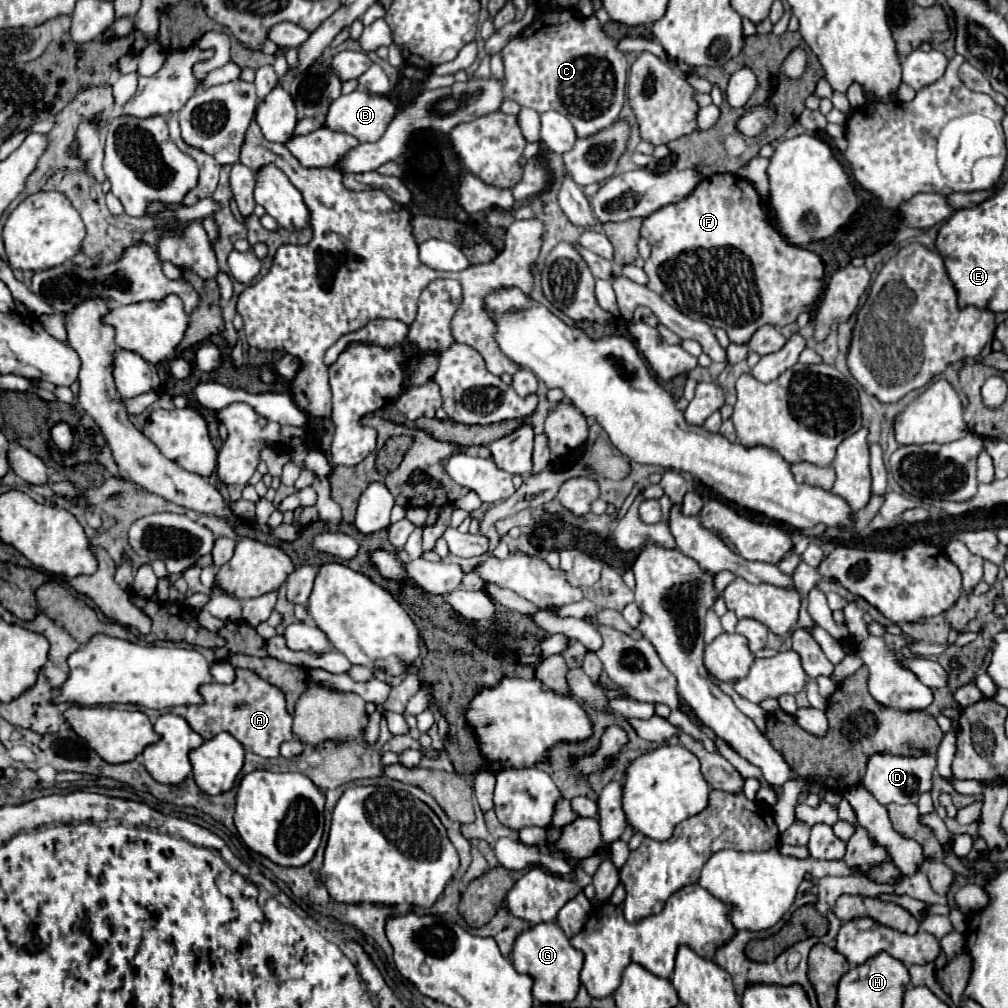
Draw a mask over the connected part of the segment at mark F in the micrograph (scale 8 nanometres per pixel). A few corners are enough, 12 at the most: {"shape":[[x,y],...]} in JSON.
{"shape":[[752,183],[648,215],[646,287],[748,343],[824,283]]}

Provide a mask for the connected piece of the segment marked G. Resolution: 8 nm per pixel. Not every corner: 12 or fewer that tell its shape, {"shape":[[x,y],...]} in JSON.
{"shape":[[556,923],[518,935],[512,963],[534,999],[570,1003],[582,951]]}

